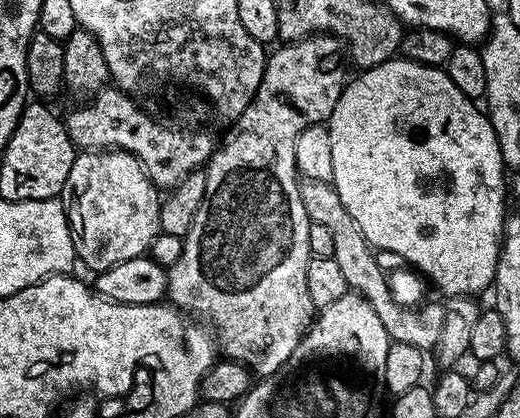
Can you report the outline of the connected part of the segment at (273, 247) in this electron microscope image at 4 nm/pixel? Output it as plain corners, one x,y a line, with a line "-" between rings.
315,34
286,43
290,44
284,45
283,48
275,47
273,49
275,52
271,51
269,53
260,86
256,90
252,102
242,111
241,116
236,121
238,129
223,144
221,141
215,147
213,156
205,165
204,202
200,202
200,210
196,210
196,218
192,218
192,226
188,226
188,234
182,237
180,258
176,258
176,262
168,269
166,274
166,296
169,303
199,321
210,320
211,325
209,324
209,327
216,337
217,351
225,359
233,360
236,364
243,364
258,378
271,376
274,372
280,371
290,361
296,346
302,341
304,333
309,329
316,316
312,298
308,298
308,266
312,259
308,246
308,230
311,223
308,218
308,210
304,210
304,198
302,197
298,168
294,165
296,138
300,134
300,130
304,130
308,125
329,121
332,110
336,106
343,88
348,83
348,75
346,76
345,72
346,64
348,68
348,56
344,51
343,41
339,37
329,34

